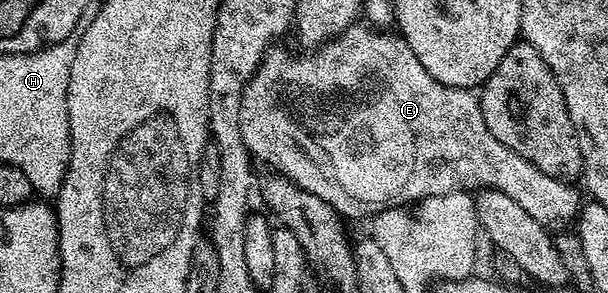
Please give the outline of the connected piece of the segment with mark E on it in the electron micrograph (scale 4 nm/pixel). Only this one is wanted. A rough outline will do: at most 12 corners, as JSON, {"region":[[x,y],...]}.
{"region":[[363,22],[268,48],[258,163],[347,218],[451,191],[567,226],[575,186]]}

